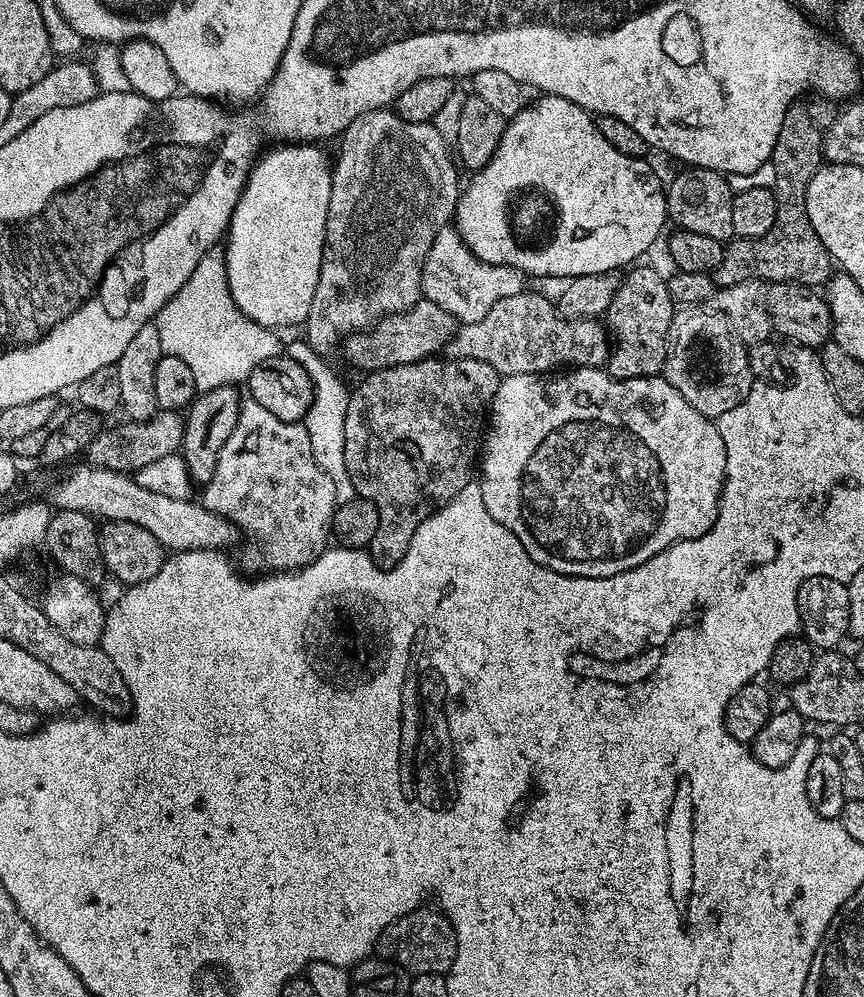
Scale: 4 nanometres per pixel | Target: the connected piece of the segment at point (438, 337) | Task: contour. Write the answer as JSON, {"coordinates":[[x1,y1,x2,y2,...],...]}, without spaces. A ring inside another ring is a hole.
{"coordinates":[[422,298,414,307,406,309,405,312,395,312,392,316,385,316,384,319,376,321,371,328,357,331,347,337,348,360,354,367,361,368,361,373,364,374,377,372,390,366,406,366,410,362,427,360,447,349,457,327,458,321,446,310,442,310,442,306,434,306,434,302]]}

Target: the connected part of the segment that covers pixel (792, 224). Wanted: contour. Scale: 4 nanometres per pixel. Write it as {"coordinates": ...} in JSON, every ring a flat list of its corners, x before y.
{"coordinates":[[794,102,786,110,782,118,782,130,778,130,778,142,774,142,771,163,776,166,776,205,778,214,774,226,766,230,764,236,753,240,736,238,725,247,722,262,710,273,717,289,729,288,735,284,747,284,749,282,795,282,809,286,827,285,834,272,834,261,829,256,826,246,822,246,822,238,814,234,814,226,810,226,810,214,806,214,806,186,810,186,810,178,822,166,824,154,824,137,821,125,816,125,816,120,803,108,803,103]]}

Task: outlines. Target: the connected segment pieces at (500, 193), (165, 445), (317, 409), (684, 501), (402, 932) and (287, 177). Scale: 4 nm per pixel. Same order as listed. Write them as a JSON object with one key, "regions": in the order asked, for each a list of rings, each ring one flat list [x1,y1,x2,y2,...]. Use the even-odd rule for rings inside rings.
{"regions":[[[547,94,536,99,540,100,534,101,533,104,532,101,525,103,524,109,505,123,504,133,498,142,498,150,494,150,494,158,490,158,490,162,486,162,484,168,473,171,471,173,472,181,469,184,467,181,463,185,460,201,456,203,454,217,456,231,460,233,460,237,466,242,470,251,482,262,517,268,528,278,532,278,532,276,564,276,563,278,571,278,627,269,629,265,636,262,631,262,631,260,638,259,659,238,660,231,663,230,664,224,666,225,668,198,665,185,662,180,660,184,655,170,647,164,649,162,647,159,638,156,627,156,618,150,614,150,614,146,610,146,610,142,606,142,606,138,602,138,602,134,598,134,595,119,574,102,570,102,561,96,549,96]],[[157,411,148,420,128,420,123,423,117,428,105,427,97,434,86,451,87,463,97,468,135,474,149,462,180,452,184,441,184,416,181,413]],[[311,358,303,361,308,377,312,379,312,405,303,423,310,434,310,450,314,450,314,462,330,474,334,490,338,494,349,491,348,471,346,470,346,406,350,395,349,389,332,373,332,368,324,358]],[[576,366,571,369,571,372,572,376,564,376,568,374,529,374,527,376,506,376,501,379,498,390,492,399,490,423,487,425,486,435,482,440,482,455,478,460,478,483,482,490,482,502,486,502,486,510,490,514,490,518,494,518,494,522,502,522,502,526,506,526,506,530,510,530,510,534,514,534,514,538,518,538,518,542,522,542,526,554,530,554,530,558,534,562,538,562,555,572,561,572,567,576,581,576,582,578,606,578,614,574,622,574,626,570,634,570,634,566,642,566,642,562,654,558,654,554,662,554,662,550,666,550,678,542,693,540,706,534,710,530,710,526,714,526,716,521,718,506,720,505,720,491,724,485,724,475,726,474,726,446,722,442,722,434,718,434,715,423,710,422,709,417,701,416,698,410,694,410,690,406,690,402,686,402,682,398,682,394,678,394,674,390,672,384,662,382,660,376,639,376,621,381,607,375,605,369,600,366]],[[421,906,399,916,393,924,386,926,378,941,379,955,393,960,408,974,447,974,452,971,452,963,456,957,456,938,452,934,452,923,443,911,428,907]],[[284,142,279,146,269,147,257,159,256,163,252,165,252,173,248,175,248,181,244,183,240,201,234,210,232,221,228,223,226,233,226,244,228,240,228,248,225,247,223,249,223,254,224,261,226,262,226,274,228,275,230,294,238,306,238,310,242,310,242,314,246,314,246,318,258,322,258,326,262,326,263,328,285,330,284,328,290,327,291,324,303,325,310,314,310,302,314,302,314,290,318,290,318,274,320,273,322,254,324,253,326,218,330,210,330,190,332,189,332,169,334,167,330,156,327,156,320,148,323,147,317,146,312,142]]]}

